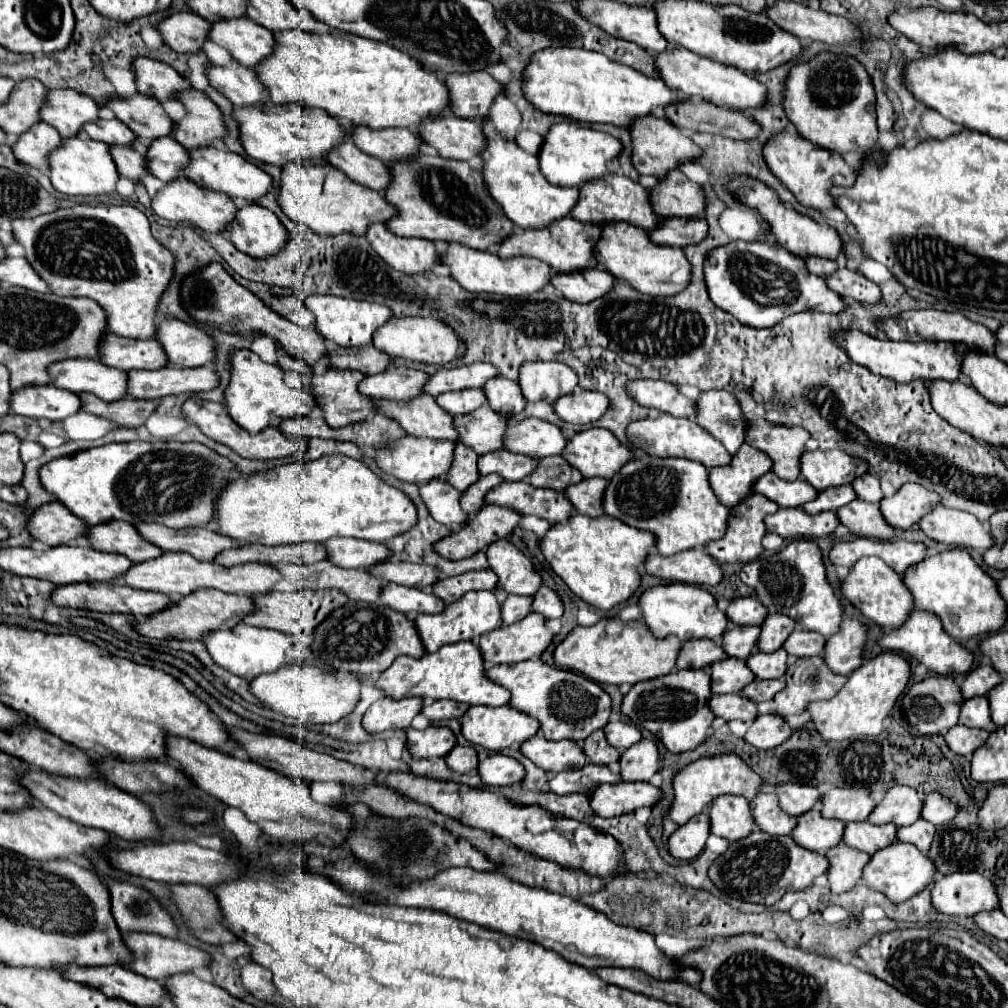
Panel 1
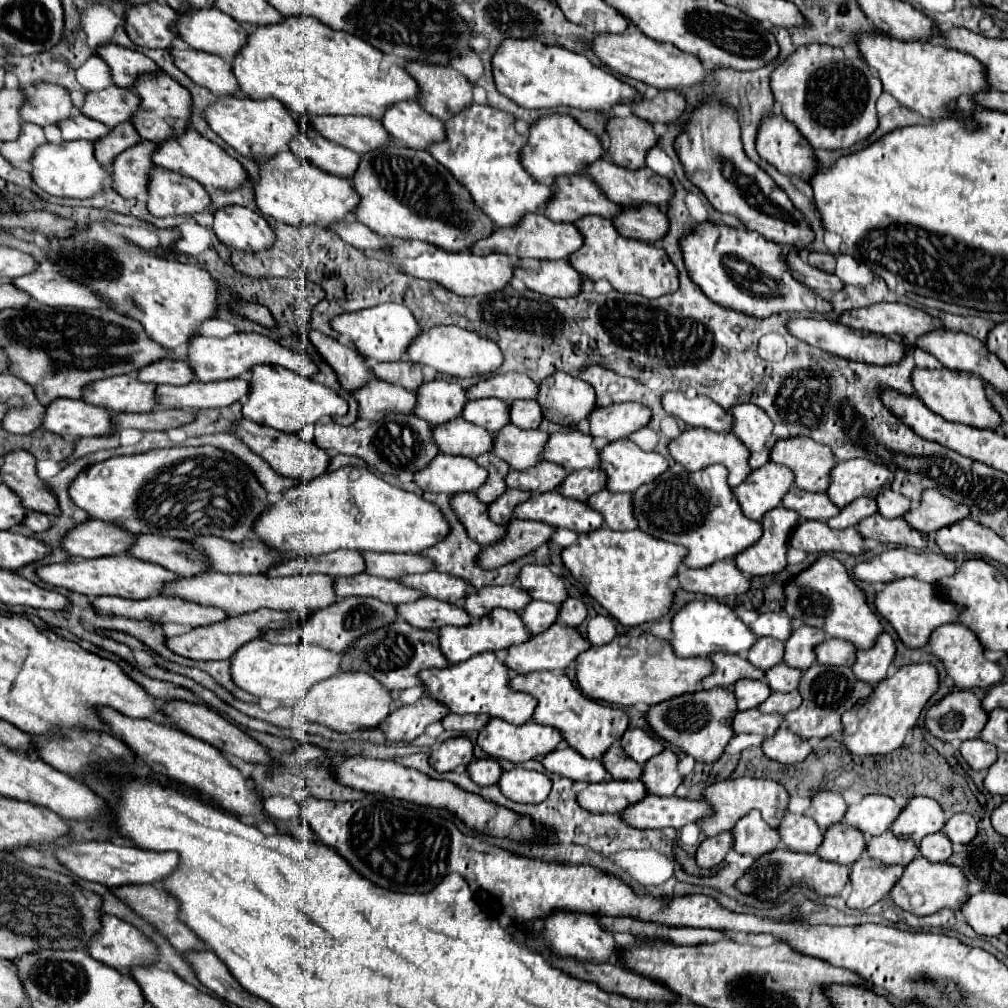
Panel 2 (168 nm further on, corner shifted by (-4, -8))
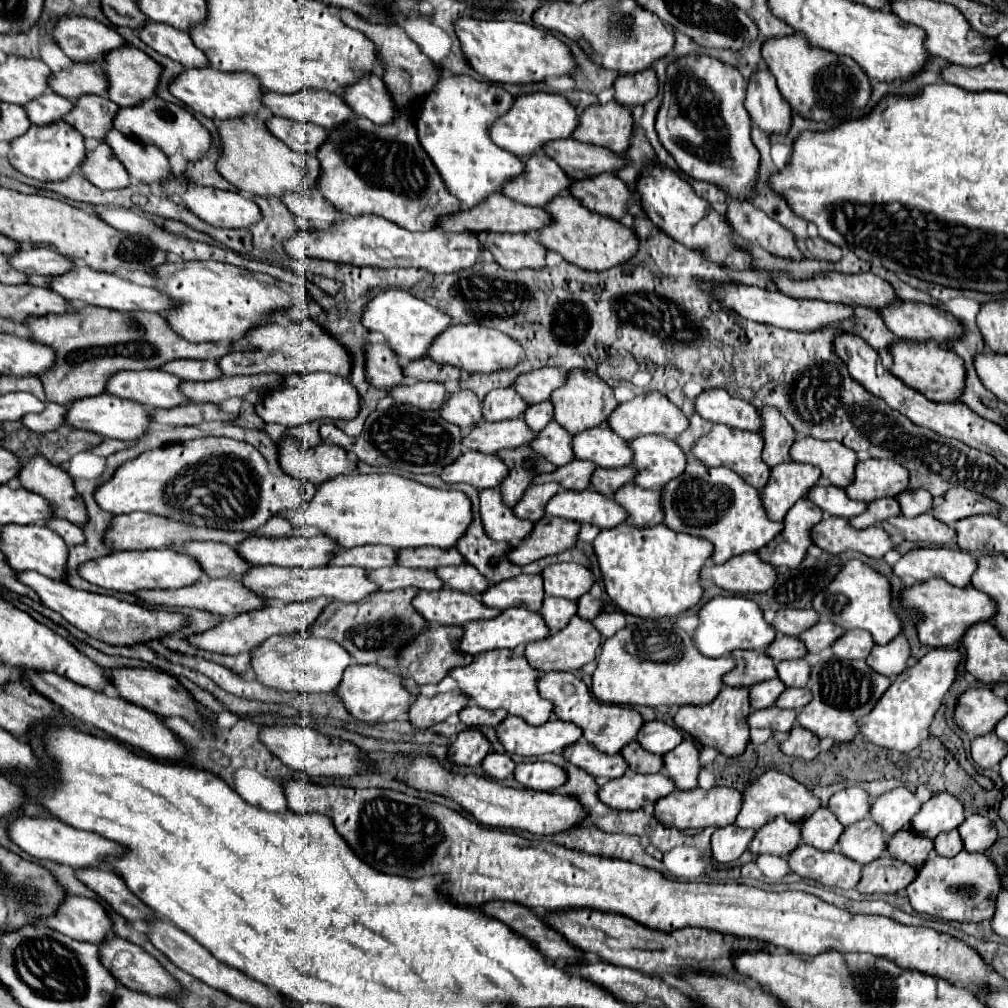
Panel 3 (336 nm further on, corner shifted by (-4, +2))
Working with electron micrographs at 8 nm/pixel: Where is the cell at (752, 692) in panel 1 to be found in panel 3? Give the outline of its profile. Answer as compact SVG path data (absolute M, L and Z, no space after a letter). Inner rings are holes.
M786 687L784 693L776 699L776 707L780 709L794 709L794 711L800 711L800 707L804 707L804 703L808 703L812 697L810 697L810 691L806 687L802 689L794 689L794 687Z

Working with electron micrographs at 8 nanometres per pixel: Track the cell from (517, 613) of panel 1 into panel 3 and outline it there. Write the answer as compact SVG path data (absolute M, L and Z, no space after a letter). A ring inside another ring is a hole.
M546 597L542 603L542 609L540 609L540 615L546 621L548 629L552 633L556 633L562 627L566 627L566 623L572 615L576 615L576 601L568 601L568 599L560 599L560 597Z

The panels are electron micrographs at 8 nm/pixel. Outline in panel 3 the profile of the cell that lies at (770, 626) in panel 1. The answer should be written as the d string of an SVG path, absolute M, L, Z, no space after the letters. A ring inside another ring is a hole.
M822 619L816 625L812 625L808 631L804 631L800 635L800 641L806 645L808 655L818 655L822 649L830 647L842 633L844 633L842 627L836 627L834 623Z

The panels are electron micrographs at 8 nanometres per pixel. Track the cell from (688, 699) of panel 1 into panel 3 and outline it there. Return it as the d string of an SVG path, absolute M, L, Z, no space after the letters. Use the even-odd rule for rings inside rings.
M724 687L718 697L708 705L680 705L674 713L674 723L690 733L702 747L714 747L718 753L726 757L740 755L748 743L748 725L746 717L750 713L748 691L738 687Z

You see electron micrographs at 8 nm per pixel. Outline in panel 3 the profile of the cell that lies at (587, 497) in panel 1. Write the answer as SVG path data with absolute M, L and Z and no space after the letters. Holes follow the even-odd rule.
M626 483L624 487L620 487L620 491L614 493L614 501L626 509L628 525L634 523L634 527L652 527L656 523L662 523L660 491Z

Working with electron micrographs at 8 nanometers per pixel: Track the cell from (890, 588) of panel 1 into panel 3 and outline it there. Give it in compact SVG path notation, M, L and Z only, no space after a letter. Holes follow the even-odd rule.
M940 577L904 587L900 591L900 605L902 609L916 615L918 639L920 643L930 645L930 647L946 647L946 645L960 641L962 633L970 625L978 621L988 621L996 611L994 601L990 601L986 593L976 591L974 587L956 587L952 583L946 583Z

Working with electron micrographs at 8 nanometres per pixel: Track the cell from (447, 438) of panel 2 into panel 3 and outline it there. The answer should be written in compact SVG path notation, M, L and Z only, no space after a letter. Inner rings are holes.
M508 419L498 423L480 421L470 427L470 433L462 435L462 445L480 451L480 453L496 453L500 449L516 449L526 445L536 433L528 429L522 419Z

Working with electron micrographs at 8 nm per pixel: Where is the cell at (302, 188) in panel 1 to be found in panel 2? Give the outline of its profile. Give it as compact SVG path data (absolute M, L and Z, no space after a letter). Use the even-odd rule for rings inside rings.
M292 151L278 153L268 161L258 161L258 179L254 181L254 201L262 215L274 217L288 225L322 225L344 221L358 205L360 197L348 179L330 175L306 161L300 161Z

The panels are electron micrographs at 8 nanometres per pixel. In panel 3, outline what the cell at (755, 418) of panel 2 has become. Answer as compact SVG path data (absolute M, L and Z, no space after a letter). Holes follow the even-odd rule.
M760 407L758 409L760 419L762 419L762 427L760 427L760 435L764 439L764 449L762 449L762 461L768 467L774 467L778 463L790 461L788 455L788 447L794 439L794 429L790 427L790 423L780 415L780 411L776 411L774 407Z

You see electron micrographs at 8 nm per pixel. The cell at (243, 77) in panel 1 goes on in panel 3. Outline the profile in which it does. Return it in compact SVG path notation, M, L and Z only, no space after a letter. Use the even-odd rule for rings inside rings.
M148 19L148 23L138 31L138 37L144 43L148 43L154 51L158 51L160 55L166 55L182 63L186 69L210 65L204 51L200 51L194 45L192 37L186 31L176 31L174 27Z

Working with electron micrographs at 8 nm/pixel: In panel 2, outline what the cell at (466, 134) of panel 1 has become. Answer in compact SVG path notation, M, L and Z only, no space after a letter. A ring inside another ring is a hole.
M400 101L400 105L392 105L380 123L394 141L412 149L428 149L430 143L444 137L444 123L426 113L416 101Z

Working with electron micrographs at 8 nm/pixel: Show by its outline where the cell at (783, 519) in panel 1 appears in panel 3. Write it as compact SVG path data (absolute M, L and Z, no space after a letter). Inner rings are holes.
M826 515L818 525L810 529L810 537L814 545L834 555L852 549L868 557L880 559L890 549L894 549L888 533L880 525L872 525L866 529L854 529L848 525L844 517Z

